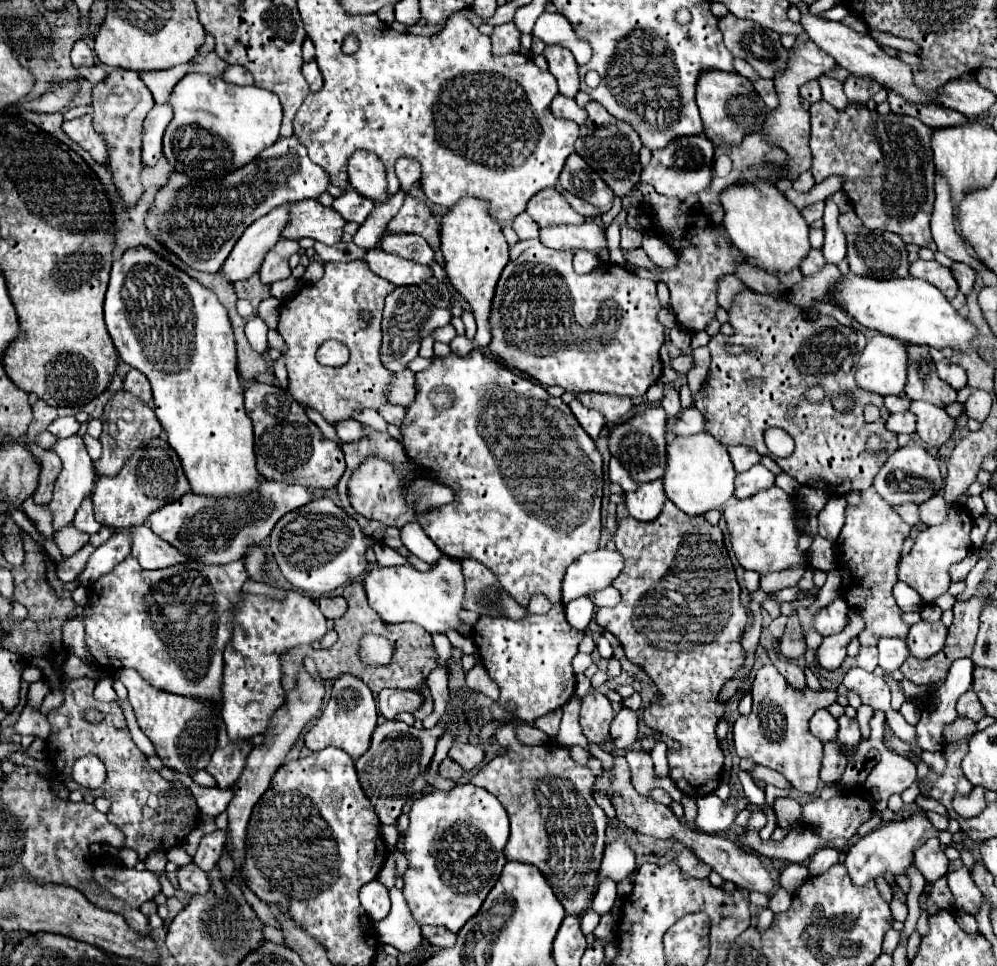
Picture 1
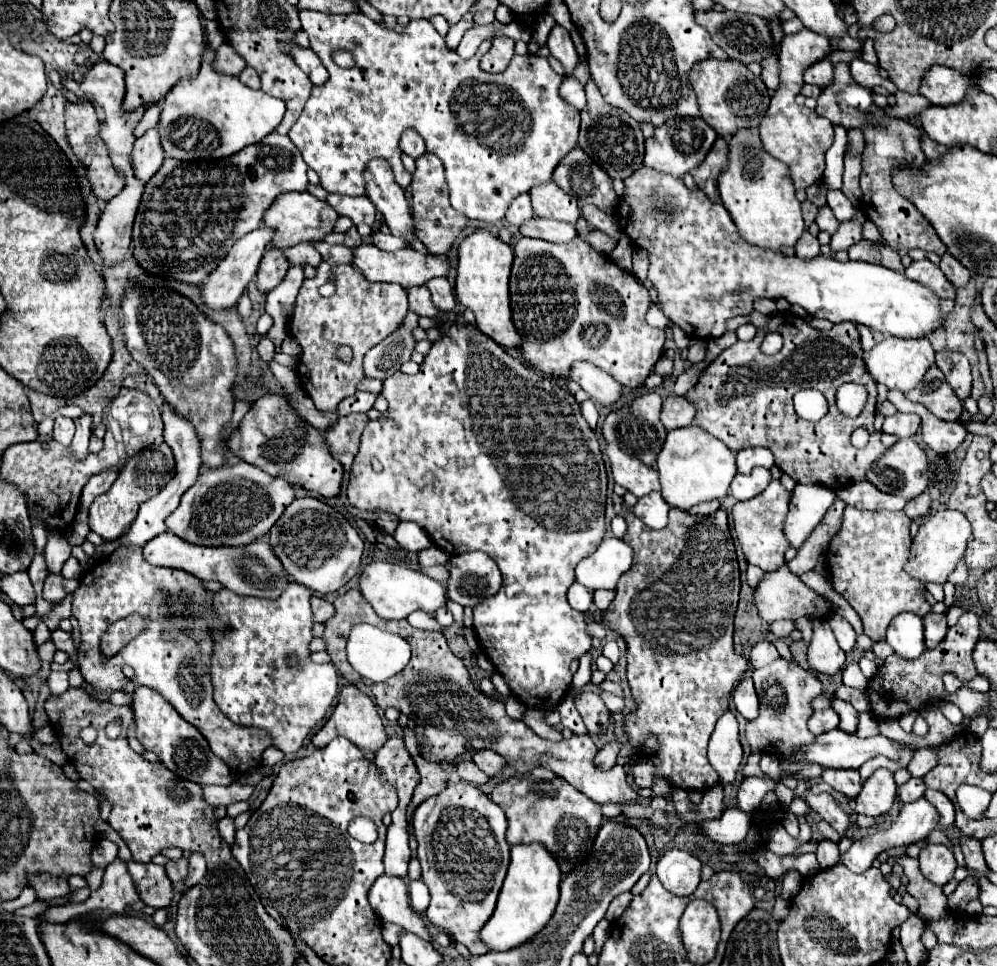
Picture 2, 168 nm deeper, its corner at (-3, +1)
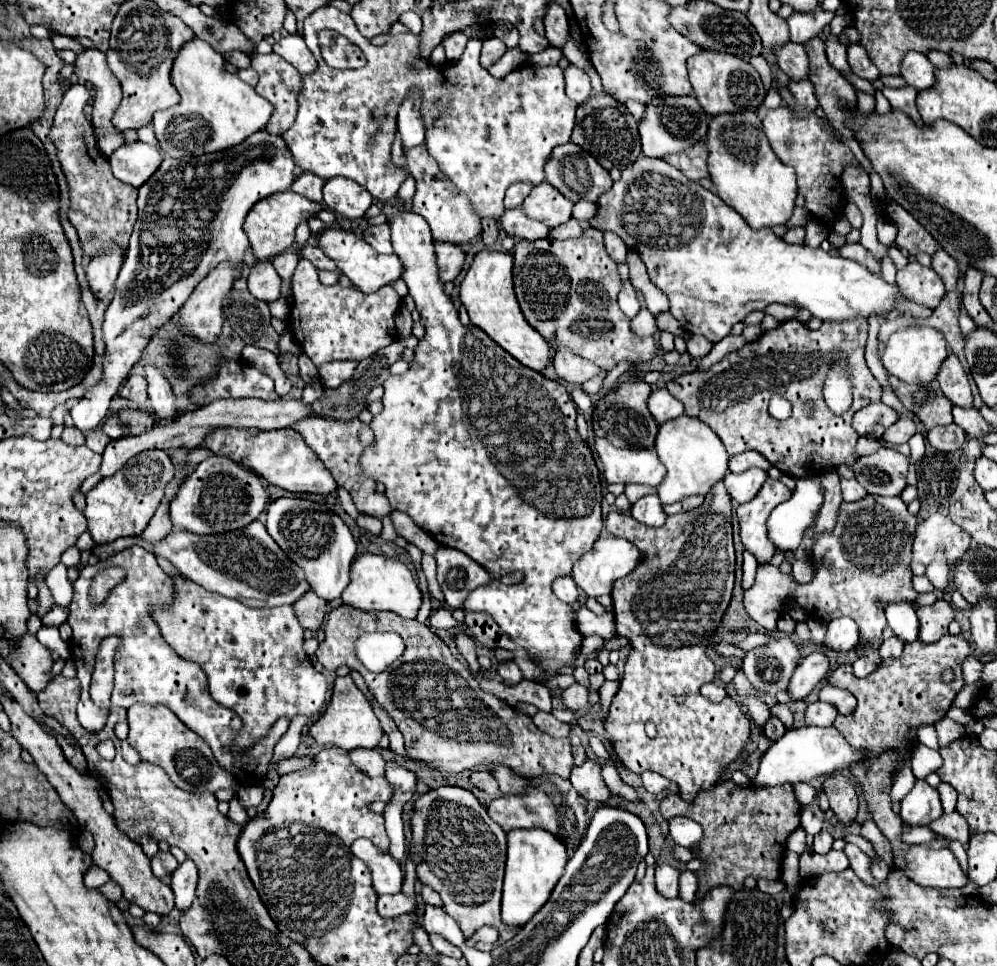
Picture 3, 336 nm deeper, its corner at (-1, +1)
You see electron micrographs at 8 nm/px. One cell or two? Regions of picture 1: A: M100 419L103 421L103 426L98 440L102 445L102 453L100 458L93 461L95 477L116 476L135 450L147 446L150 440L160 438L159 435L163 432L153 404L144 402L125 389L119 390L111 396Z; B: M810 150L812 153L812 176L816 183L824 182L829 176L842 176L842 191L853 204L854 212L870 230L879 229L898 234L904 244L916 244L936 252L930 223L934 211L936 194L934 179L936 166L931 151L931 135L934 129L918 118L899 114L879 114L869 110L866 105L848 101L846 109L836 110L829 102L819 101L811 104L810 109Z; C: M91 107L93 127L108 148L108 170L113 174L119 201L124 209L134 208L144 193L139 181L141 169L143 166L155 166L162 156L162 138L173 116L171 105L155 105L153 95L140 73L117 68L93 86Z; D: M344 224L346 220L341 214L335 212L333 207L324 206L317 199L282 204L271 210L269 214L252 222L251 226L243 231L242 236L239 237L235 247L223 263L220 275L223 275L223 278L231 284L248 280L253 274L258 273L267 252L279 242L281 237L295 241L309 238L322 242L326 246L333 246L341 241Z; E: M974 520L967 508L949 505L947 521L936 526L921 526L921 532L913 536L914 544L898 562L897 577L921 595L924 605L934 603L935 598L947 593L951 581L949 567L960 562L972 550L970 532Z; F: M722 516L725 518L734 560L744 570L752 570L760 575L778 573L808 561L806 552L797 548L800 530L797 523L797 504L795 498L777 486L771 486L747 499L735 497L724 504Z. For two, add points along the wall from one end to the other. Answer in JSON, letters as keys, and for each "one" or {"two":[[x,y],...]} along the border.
{"A":"one","B":"one","C":{"two":[[154,104],[144,117],[141,127],[140,158],[144,165]]},"D":{"two":[[289,203],[287,221],[280,230],[282,236]]},"E":"one","F":"one"}

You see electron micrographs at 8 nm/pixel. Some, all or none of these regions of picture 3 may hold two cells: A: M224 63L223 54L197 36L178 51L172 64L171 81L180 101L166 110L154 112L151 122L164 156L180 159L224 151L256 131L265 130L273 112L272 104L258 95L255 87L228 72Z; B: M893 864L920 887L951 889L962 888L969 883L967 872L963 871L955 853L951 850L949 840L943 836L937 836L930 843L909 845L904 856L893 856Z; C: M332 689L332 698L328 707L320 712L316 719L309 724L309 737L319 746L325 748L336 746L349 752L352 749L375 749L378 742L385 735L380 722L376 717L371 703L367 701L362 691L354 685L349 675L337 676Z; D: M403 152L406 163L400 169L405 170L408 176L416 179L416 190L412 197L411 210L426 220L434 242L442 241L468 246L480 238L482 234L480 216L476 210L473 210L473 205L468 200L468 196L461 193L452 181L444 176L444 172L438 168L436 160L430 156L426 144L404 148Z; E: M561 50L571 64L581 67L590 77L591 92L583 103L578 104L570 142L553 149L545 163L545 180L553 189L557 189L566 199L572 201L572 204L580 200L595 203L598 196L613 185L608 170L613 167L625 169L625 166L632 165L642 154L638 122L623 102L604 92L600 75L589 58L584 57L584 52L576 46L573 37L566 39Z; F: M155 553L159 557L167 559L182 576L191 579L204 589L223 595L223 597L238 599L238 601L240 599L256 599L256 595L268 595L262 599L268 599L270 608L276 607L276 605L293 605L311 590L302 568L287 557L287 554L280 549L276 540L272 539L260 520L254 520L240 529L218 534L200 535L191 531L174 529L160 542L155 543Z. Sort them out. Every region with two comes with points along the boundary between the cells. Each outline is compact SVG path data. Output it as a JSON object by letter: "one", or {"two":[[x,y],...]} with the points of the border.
{"A":"one","B":"one","C":"one","D":"one","E":{"two":[[571,140],[589,152],[607,170]]},"F":"one"}

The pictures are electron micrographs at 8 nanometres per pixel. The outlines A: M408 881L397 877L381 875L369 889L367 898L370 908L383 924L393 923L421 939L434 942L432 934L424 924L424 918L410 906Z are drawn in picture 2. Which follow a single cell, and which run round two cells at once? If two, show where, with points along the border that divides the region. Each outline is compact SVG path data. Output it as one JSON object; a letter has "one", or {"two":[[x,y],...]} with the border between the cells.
{"A":"one"}

